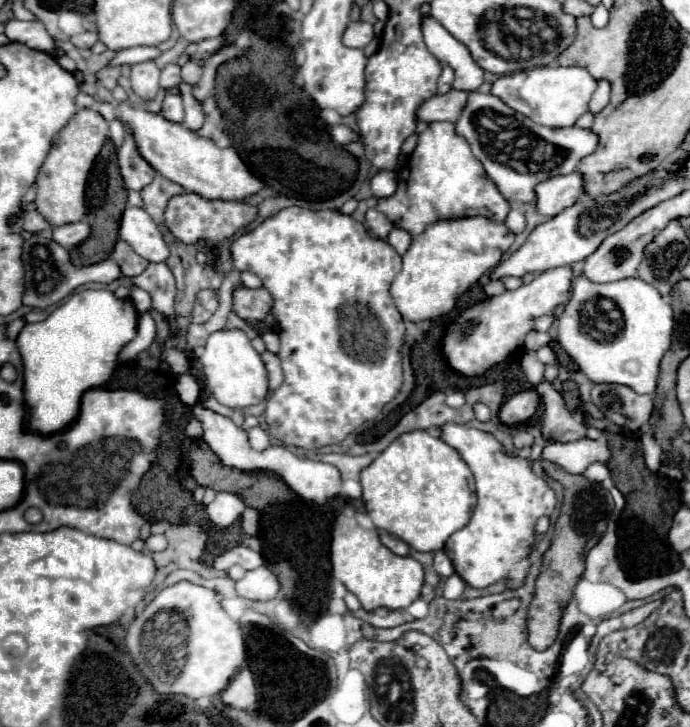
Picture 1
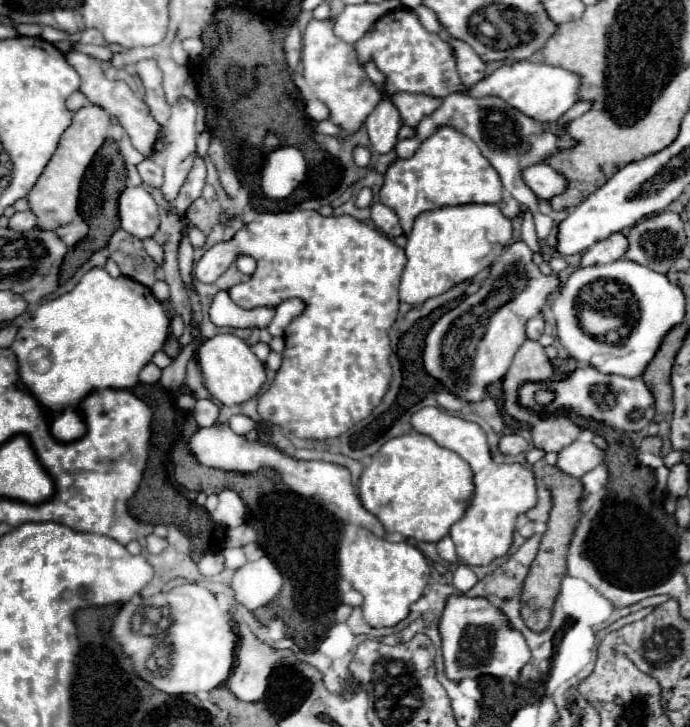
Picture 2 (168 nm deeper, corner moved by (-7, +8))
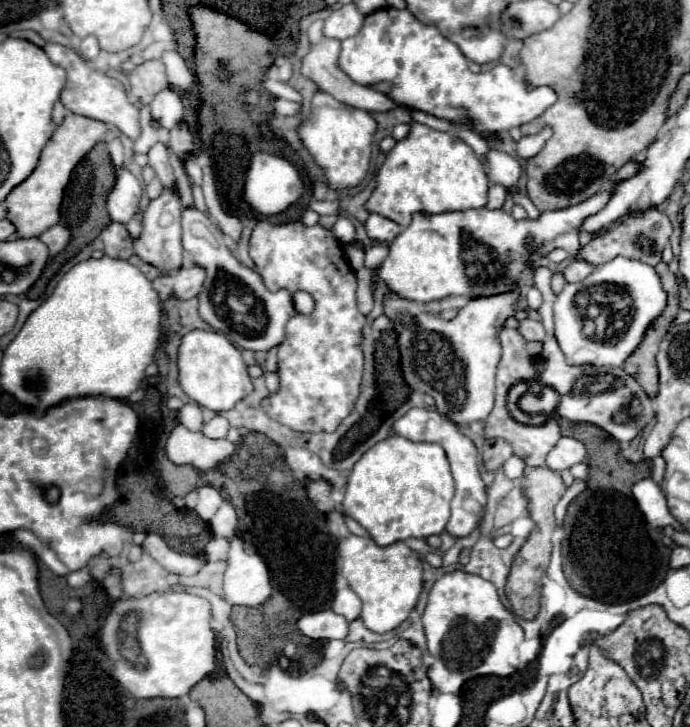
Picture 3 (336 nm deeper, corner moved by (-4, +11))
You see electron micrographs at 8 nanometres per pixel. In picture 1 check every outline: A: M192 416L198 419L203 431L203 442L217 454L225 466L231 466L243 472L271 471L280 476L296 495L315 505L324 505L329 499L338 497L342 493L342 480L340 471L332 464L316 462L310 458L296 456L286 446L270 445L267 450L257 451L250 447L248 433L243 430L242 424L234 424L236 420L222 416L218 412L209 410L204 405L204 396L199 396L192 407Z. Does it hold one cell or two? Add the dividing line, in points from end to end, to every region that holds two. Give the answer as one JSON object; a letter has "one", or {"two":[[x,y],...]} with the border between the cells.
{"A":"one"}

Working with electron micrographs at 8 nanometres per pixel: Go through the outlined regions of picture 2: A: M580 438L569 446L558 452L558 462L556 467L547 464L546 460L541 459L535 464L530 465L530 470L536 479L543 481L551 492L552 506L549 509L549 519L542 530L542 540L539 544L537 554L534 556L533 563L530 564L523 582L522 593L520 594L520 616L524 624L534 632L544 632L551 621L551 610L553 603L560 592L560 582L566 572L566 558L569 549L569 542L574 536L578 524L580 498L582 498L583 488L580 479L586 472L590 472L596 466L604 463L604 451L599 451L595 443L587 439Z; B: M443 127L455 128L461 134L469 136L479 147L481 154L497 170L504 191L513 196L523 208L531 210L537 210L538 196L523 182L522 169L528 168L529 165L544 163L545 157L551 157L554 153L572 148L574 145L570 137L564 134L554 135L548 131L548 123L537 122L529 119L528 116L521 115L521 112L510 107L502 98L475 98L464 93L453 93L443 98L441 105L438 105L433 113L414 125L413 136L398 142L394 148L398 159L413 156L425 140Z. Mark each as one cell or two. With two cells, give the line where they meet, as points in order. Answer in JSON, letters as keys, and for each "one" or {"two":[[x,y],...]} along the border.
{"A":{"two":[[556,467],[568,473],[579,479]]},"B":"one"}

